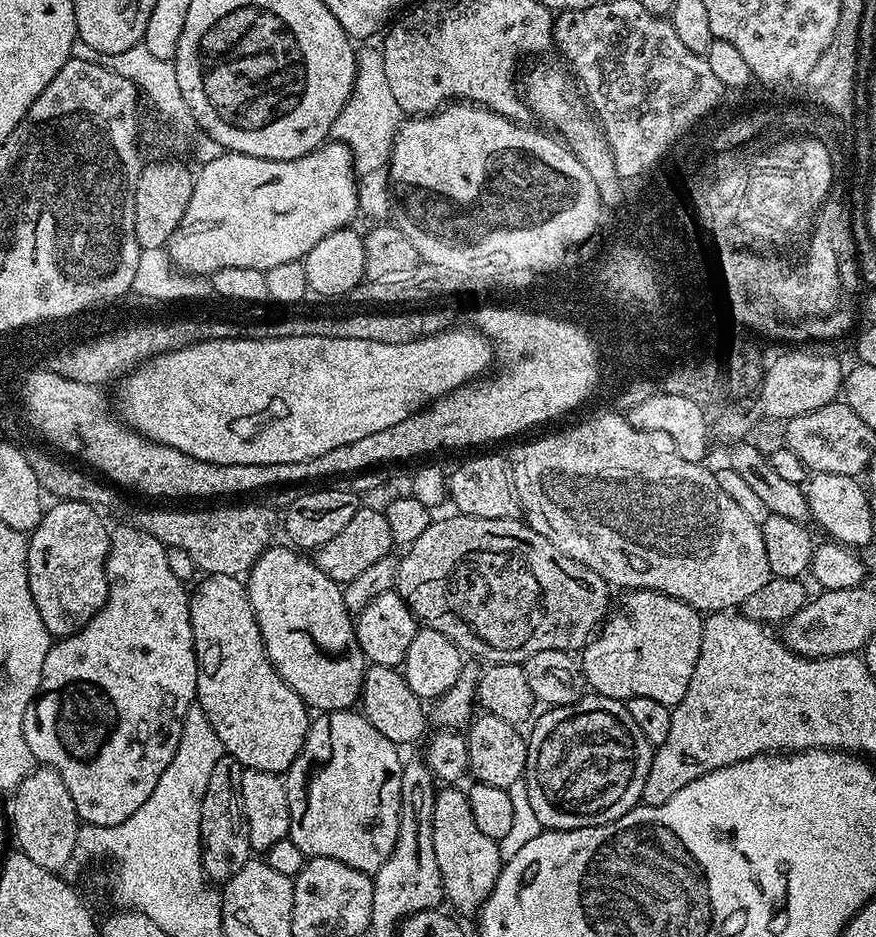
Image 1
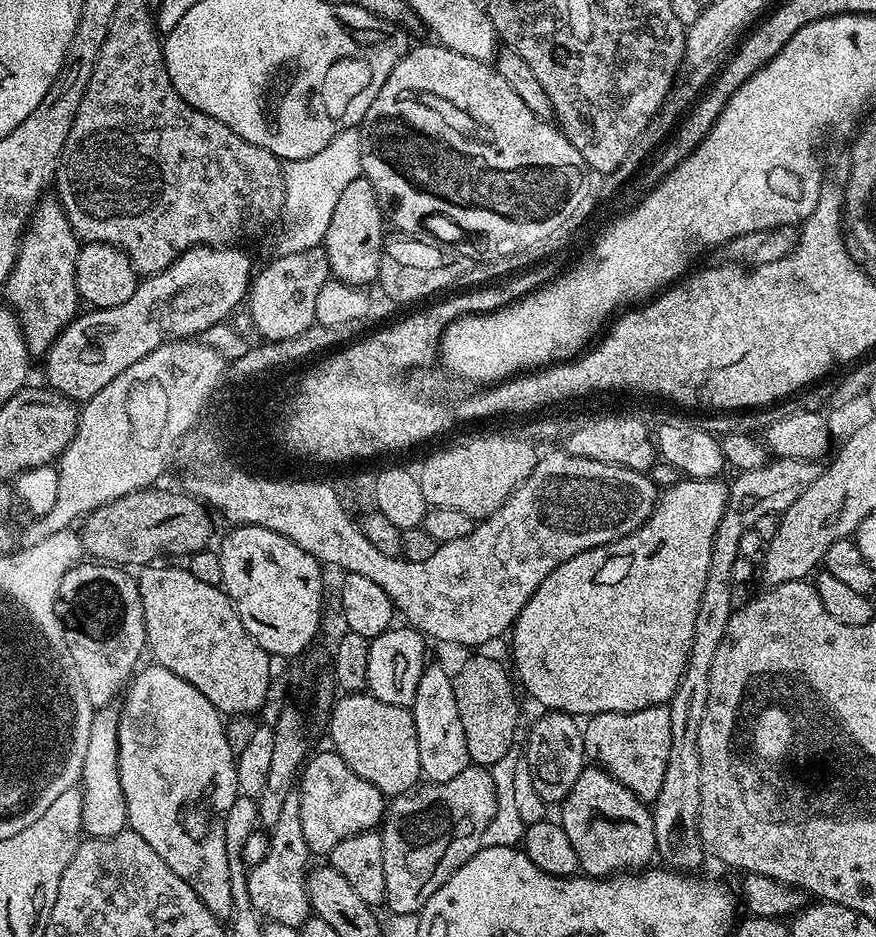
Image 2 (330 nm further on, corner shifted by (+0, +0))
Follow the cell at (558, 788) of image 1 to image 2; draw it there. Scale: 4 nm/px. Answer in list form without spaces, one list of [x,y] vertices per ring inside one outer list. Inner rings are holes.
[[[586,766],[582,774],[578,774],[578,782],[574,782],[574,790],[559,805],[558,823],[566,830],[566,838],[570,838],[570,846],[574,846],[574,854],[578,854],[579,871],[586,876],[601,878],[619,874],[629,870],[640,870],[653,863],[656,856],[656,839],[654,838],[654,822],[651,807],[622,786],[608,772],[599,766]]]

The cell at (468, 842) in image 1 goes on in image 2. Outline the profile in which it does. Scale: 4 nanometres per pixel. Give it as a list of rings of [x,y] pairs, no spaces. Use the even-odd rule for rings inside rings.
[[[425,663],[422,678],[418,678],[418,694],[410,706],[414,730],[418,734],[418,762],[421,777],[427,783],[450,782],[462,774],[472,763],[470,750],[466,750],[466,734],[462,731],[462,718],[458,718],[458,702],[454,698],[452,676],[440,664]]]

